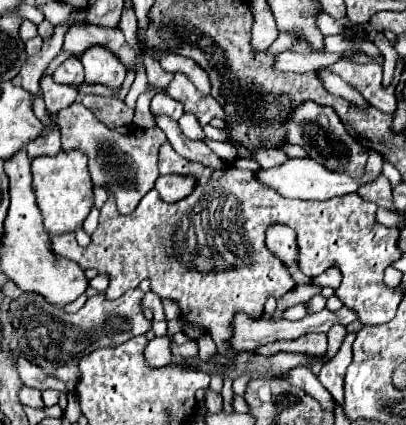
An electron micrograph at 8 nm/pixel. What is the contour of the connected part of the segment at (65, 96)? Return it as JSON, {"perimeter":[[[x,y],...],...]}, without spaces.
{"perimeter":[[[51,76],[41,78],[41,90],[43,90],[45,104],[53,114],[57,114],[59,110],[63,110],[65,106],[77,100],[77,90],[73,86],[61,86],[53,82]]]}

